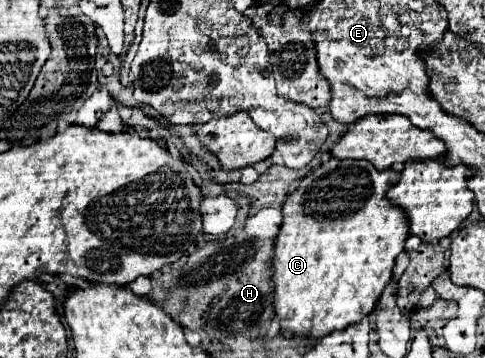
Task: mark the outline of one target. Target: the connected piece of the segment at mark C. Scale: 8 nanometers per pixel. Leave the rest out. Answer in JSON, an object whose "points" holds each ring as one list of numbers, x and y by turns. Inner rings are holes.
{"points":[[341,161,339,177,339,165,337,171,331,173,327,173,327,167,329,165,321,165,321,169,309,173,301,181,301,187,285,199,283,225,275,239,275,315,281,319,281,331,309,339,321,339,331,331,345,329,371,313,391,281,395,259,405,249,411,233,405,211,387,199,391,183,401,179,399,171,379,171,367,161]]}

